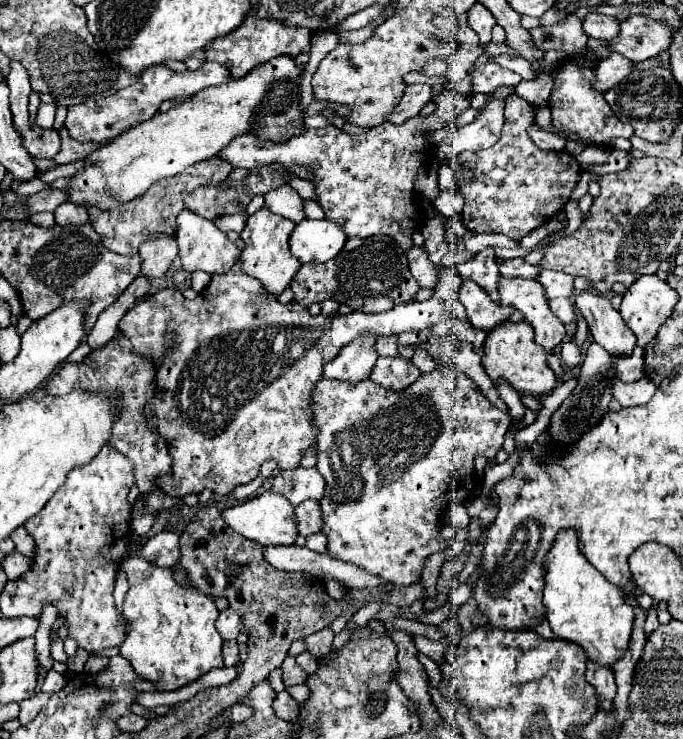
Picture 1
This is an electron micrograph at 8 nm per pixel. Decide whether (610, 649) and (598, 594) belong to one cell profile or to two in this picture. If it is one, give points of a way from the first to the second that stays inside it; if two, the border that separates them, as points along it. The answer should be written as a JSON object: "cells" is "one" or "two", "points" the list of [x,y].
{"cells":"one","points":[[601,610]]}

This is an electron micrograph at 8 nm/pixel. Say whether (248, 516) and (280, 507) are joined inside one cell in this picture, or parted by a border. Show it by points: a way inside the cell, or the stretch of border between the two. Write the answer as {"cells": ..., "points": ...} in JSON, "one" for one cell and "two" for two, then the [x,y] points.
{"cells":"one","points":[[265,506]]}

